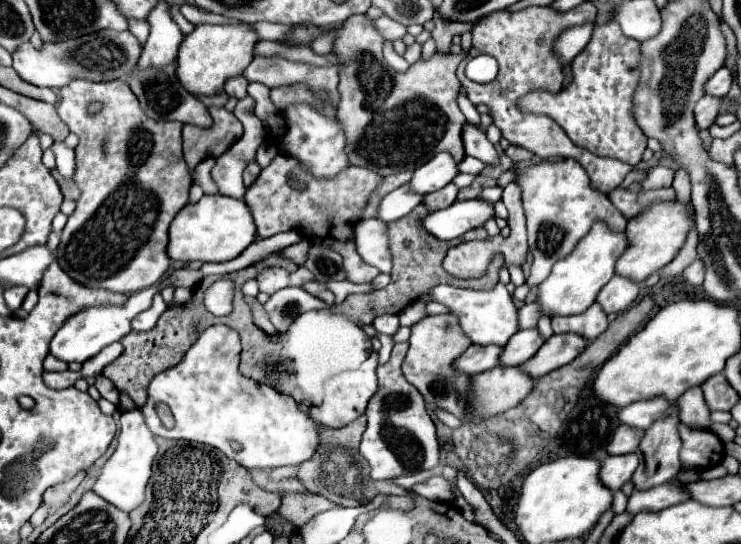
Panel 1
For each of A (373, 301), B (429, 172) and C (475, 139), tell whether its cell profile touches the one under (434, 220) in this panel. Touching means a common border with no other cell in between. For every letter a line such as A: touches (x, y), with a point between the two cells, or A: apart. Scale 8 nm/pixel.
A: touches (430, 232)
B: apart
C: apart

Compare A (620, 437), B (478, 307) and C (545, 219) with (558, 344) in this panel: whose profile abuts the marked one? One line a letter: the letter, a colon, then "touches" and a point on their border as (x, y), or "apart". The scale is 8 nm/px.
A: apart
B: apart
C: apart

